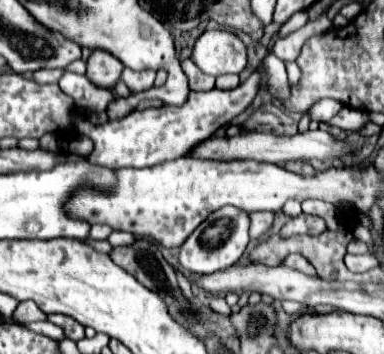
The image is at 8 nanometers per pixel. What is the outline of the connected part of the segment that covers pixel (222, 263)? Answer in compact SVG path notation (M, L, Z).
M223 206L215 210L205 222L201 222L199 228L187 238L187 242L181 246L179 262L183 268L191 272L213 274L233 266L245 252L247 244L249 244L249 214L235 206Z

